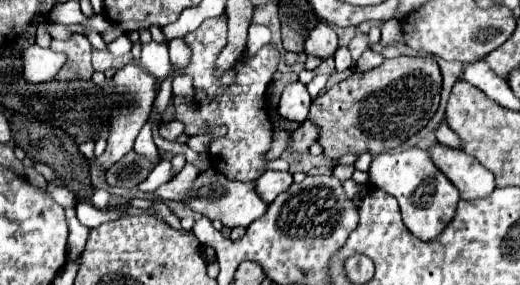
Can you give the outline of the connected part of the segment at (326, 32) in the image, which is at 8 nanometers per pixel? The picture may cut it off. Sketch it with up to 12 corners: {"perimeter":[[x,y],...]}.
{"perimeter":[[325,21],[305,41],[305,53],[327,59],[337,51],[337,33]]}

